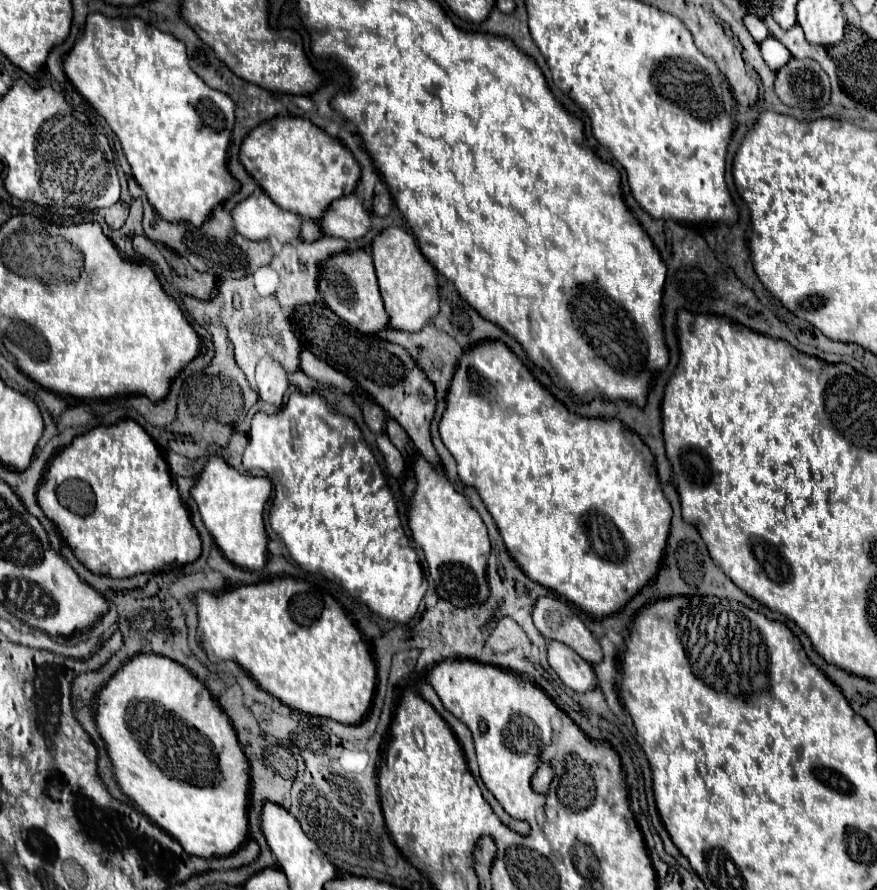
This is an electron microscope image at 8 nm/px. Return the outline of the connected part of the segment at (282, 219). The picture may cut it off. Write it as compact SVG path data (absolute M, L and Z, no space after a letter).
M264 190L250 194L232 210L234 228L248 240L278 238L282 244L300 238L298 214L286 212L276 206Z

